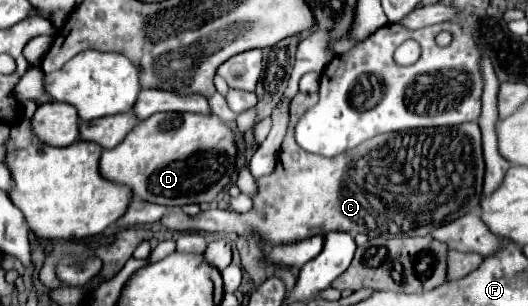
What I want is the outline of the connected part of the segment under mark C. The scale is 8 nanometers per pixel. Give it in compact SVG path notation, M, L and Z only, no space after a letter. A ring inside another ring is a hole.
M298 93L292 99L290 123L276 169L272 175L256 181L256 207L250 215L208 209L190 217L174 207L160 223L172 231L238 235L250 227L266 245L278 245L312 235L326 235L330 231L364 233L368 237L422 237L478 209L482 199L484 159L476 123L384 133L354 151L328 159L300 149L294 141L294 127L300 115L312 107L316 99L318 93ZM408 151L416 151L416 161L408 161Z

